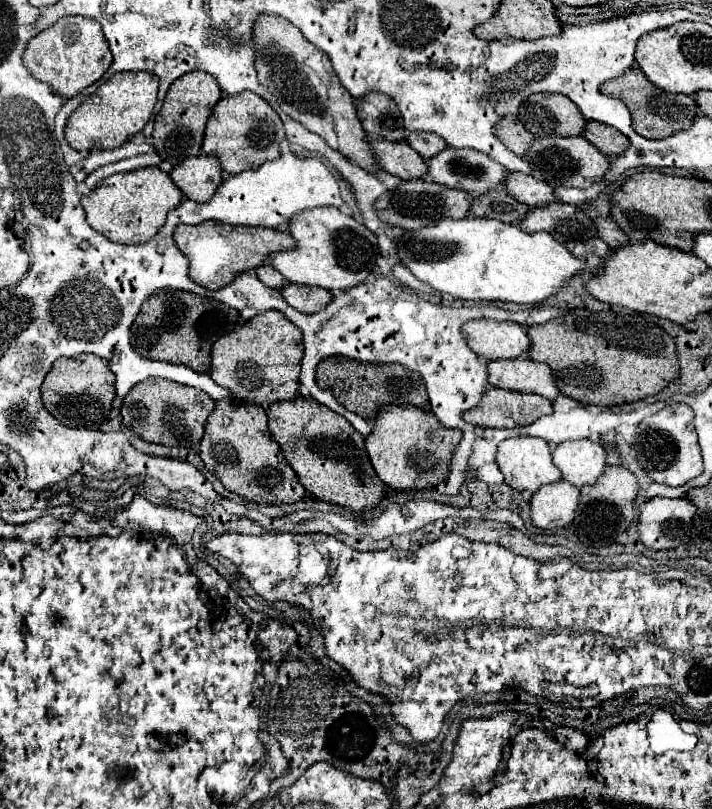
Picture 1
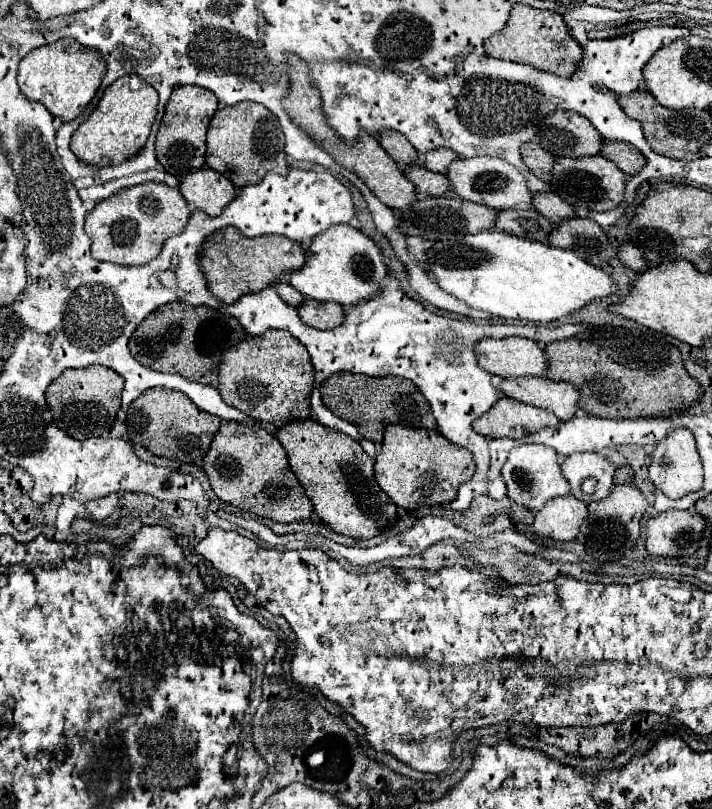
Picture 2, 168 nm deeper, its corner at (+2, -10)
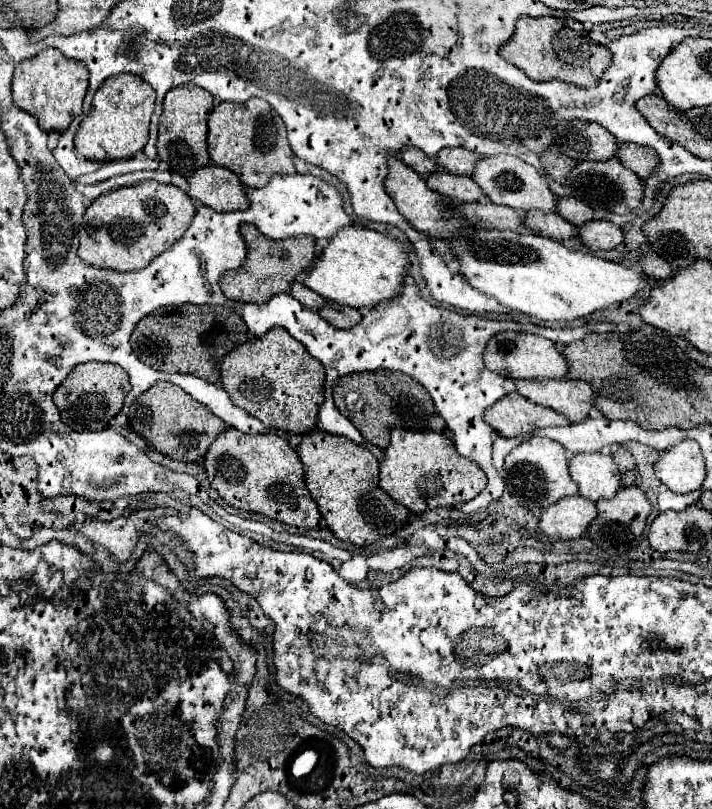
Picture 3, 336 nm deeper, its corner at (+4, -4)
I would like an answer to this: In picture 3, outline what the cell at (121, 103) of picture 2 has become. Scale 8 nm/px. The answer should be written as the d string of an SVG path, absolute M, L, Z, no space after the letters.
M135 74L109 76L93 96L91 112L83 118L77 134L75 148L87 160L123 160L135 156L149 140L149 118L155 106L155 92L149 84Z

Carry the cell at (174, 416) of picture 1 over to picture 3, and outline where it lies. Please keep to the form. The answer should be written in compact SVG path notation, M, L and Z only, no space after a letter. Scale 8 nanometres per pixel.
M169 382L155 384L135 400L129 412L129 424L131 430L147 440L157 452L179 462L201 462L211 442L225 430L223 420Z

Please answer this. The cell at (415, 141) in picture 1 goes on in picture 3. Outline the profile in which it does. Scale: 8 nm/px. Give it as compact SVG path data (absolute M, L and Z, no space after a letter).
M445 148L437 154L437 164L441 166L441 170L461 176L471 176L479 160L481 160L479 154L469 152L465 148Z

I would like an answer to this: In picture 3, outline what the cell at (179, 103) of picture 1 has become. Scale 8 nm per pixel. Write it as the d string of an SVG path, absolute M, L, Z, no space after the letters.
M193 84L173 88L163 100L163 114L159 118L157 154L171 170L183 178L189 178L195 170L209 164L207 152L207 118L213 110L213 96Z

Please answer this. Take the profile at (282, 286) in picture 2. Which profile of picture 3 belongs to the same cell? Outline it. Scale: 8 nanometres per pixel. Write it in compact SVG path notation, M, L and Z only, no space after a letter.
M295 282L293 286L291 286L291 292L289 292L295 300L299 300L301 304L305 304L307 308L311 308L311 310L321 310L325 304L327 304L327 300L323 298L323 296L319 296L319 294L315 294L313 290L309 290L305 284L301 284L301 282Z

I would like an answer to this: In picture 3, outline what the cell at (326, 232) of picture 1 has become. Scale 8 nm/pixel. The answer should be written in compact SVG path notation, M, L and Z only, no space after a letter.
M347 226L331 238L329 246L309 270L305 286L321 294L329 302L337 302L343 306L377 306L401 292L407 276L407 266L409 256L395 238L361 226Z

